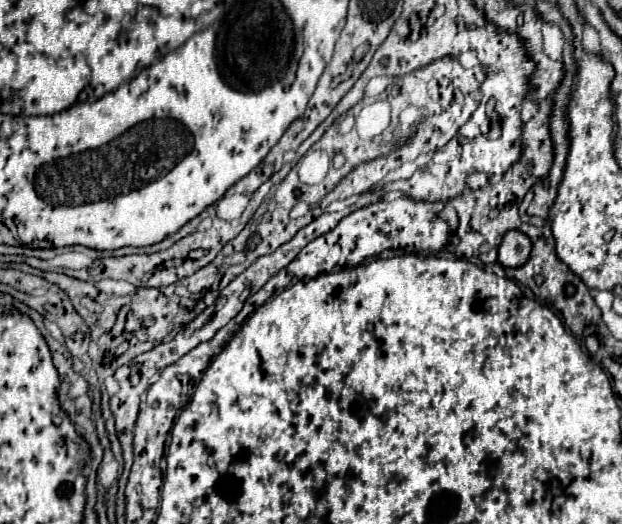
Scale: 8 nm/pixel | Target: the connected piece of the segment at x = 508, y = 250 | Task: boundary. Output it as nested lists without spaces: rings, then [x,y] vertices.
[[[508,231],[498,245],[498,261],[504,267],[520,267],[530,257],[532,243],[520,231]]]

